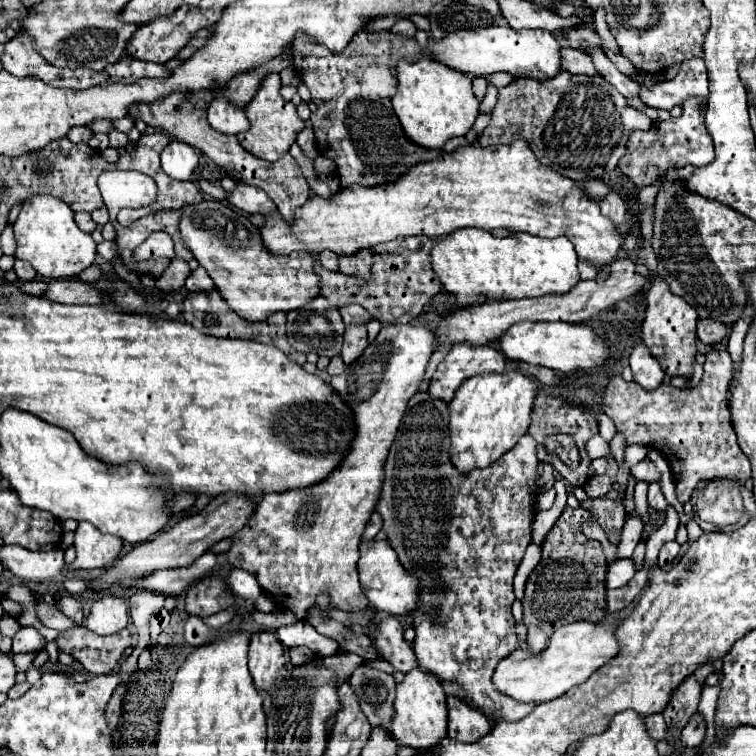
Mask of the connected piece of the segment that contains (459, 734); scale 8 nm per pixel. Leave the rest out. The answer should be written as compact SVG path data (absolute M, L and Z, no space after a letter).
M447 697L447 709L449 709L449 729L447 735L455 737L463 743L475 743L481 737L485 737L493 723L483 717L483 713L475 713L465 701L459 701L459 697Z

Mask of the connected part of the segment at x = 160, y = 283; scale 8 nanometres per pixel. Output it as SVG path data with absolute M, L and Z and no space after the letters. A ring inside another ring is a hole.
M171 259L171 265L165 269L165 273L157 279L157 287L163 291L177 291L185 285L185 279L189 277L189 265L179 259Z

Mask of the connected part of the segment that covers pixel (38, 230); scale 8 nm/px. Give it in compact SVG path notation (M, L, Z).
M33 195L29 197L21 213L13 225L17 251L15 259L25 259L33 265L33 269L45 279L67 279L77 277L83 269L87 269L95 261L95 241L91 235L77 229L73 221L73 211L69 205L53 195Z

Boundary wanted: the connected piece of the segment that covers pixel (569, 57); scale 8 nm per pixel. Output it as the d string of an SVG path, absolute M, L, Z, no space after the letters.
M561 43L561 57L563 57L563 69L569 73L583 73L583 75L599 75L595 69L591 57L583 51L571 49L569 45Z

